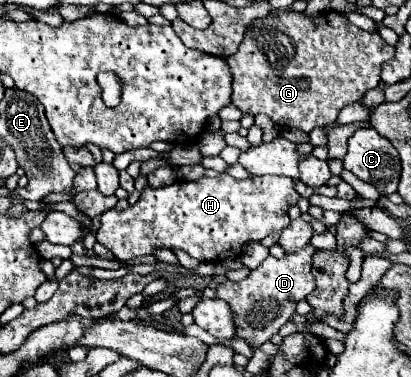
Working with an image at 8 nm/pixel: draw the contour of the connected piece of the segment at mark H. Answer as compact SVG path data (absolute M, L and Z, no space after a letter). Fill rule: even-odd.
M228 174L216 178L198 178L198 180L176 180L170 186L162 188L144 188L140 200L126 210L108 210L102 214L102 224L96 230L96 238L104 244L118 260L132 260L144 254L152 254L156 248L186 250L198 262L218 262L226 258L238 258L246 242L262 240L270 232L280 232L288 222L288 208L296 204L300 194L294 188L294 182L282 176L248 176L246 180L234 180Z

